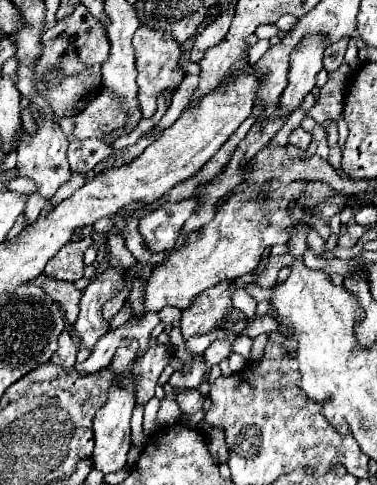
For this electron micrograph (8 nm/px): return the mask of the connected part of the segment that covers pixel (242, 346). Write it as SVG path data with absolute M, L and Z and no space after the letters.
M238 336L236 340L234 340L234 344L232 344L232 352L236 352L236 354L242 354L244 358L248 358L250 356L250 348L252 348L252 340L248 338L248 336Z

